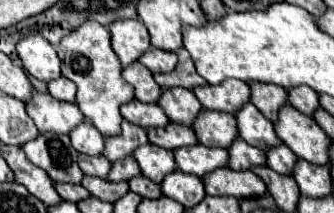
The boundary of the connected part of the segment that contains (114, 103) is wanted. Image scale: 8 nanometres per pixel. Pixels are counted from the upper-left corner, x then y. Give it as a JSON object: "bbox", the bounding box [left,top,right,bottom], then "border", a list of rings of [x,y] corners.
{"bbox":[58,21,134,137],"border":[[[86,21],[84,25],[80,25],[80,29],[72,31],[60,41],[58,55],[62,59],[62,75],[66,75],[78,87],[76,103],[84,117],[90,119],[102,135],[106,137],[118,135],[120,125],[124,121],[120,105],[122,103],[126,105],[134,99],[134,87],[122,79],[122,63],[118,61],[110,45],[108,29],[96,21]]]}

